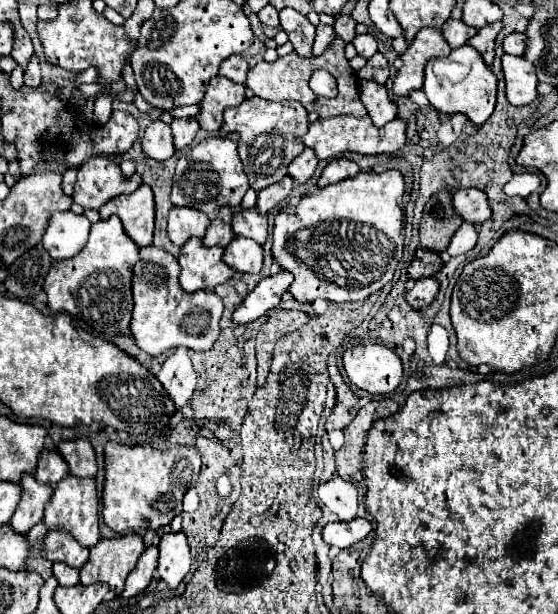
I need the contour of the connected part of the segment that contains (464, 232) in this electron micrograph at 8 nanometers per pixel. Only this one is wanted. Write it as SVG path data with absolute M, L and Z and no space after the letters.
M463 223L463 225L457 229L457 233L453 235L447 253L449 253L451 257L463 255L463 253L471 251L471 249L475 247L475 243L477 243L477 229L475 229L475 225Z

